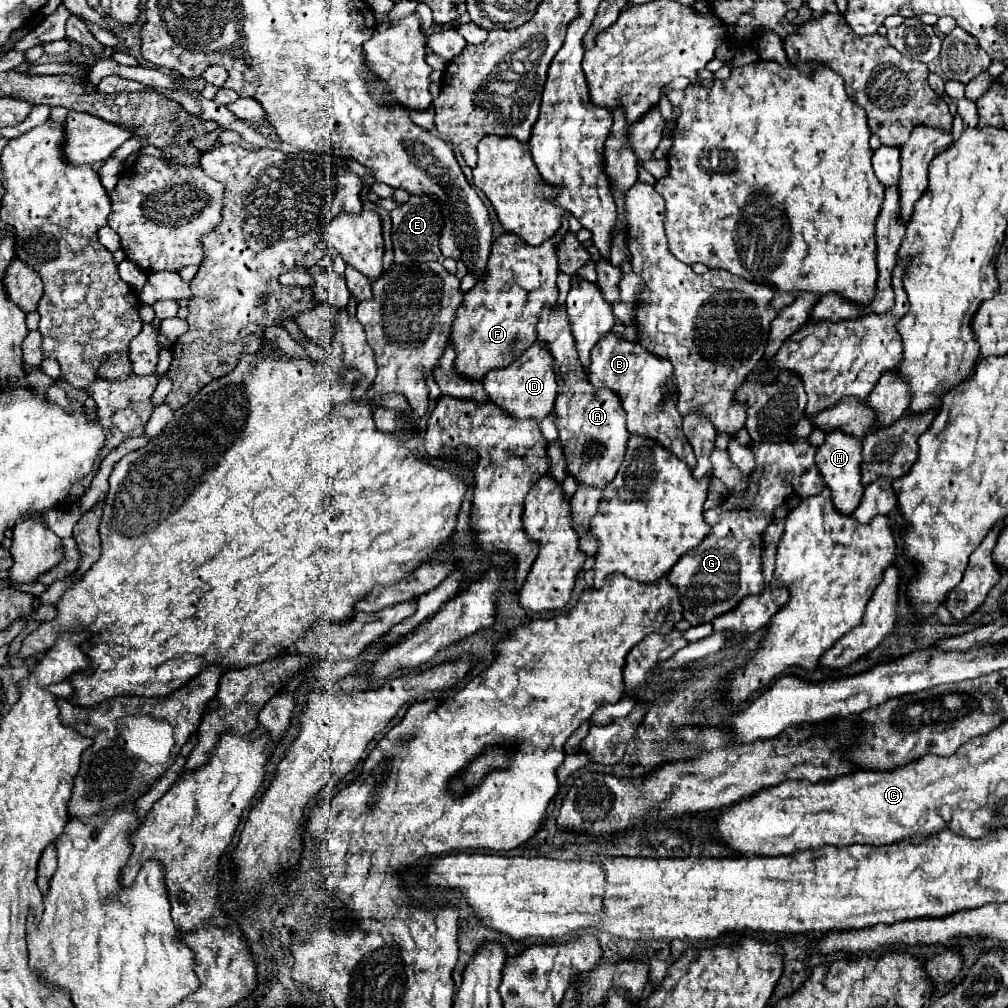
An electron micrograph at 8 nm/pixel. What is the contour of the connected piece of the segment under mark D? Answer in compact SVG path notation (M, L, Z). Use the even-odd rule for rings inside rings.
M536 340L532 346L528 346L508 366L490 370L490 374L486 374L482 382L484 382L484 390L486 390L488 398L492 402L496 402L508 414L514 414L516 418L542 420L554 408L554 398L558 394L554 356L550 356L546 342L540 342L540 340Z

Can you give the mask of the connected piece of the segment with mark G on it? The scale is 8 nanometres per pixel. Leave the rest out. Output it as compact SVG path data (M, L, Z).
M792 438L792 440L780 442L780 444L752 442L750 450L754 454L756 468L748 476L748 488L744 492L732 492L720 506L706 510L704 518L712 526L710 534L696 548L692 548L684 556L680 556L680 560L674 564L674 568L668 574L670 582L674 582L674 586L680 588L680 598L682 598L682 606L684 606L684 618L692 626L710 622L716 616L730 612L744 596L762 592L762 588L764 588L762 566L760 566L762 546L764 546L762 532L774 520L776 506L784 504L786 498L790 498L790 496L800 496L800 498L816 496L824 488L822 474L820 474L816 462L814 462L814 456L816 456L818 448L814 444L810 444L808 438Z

